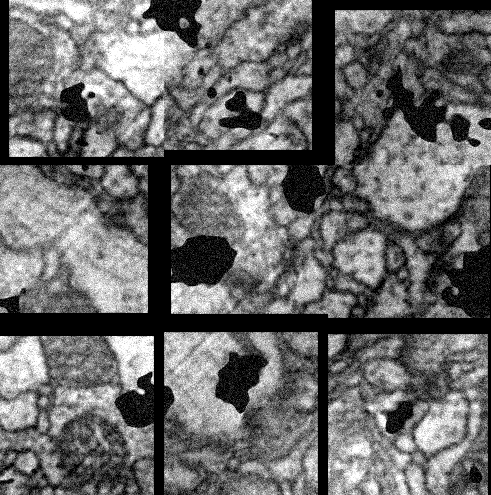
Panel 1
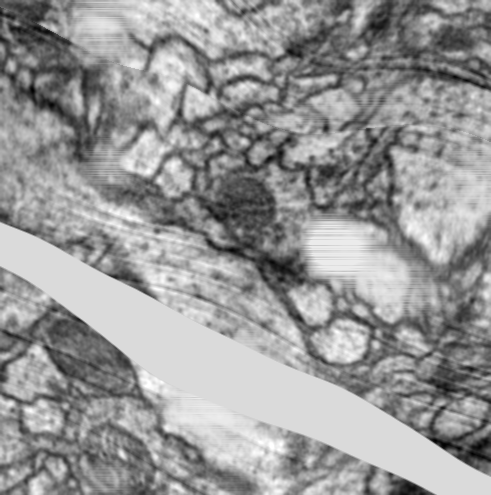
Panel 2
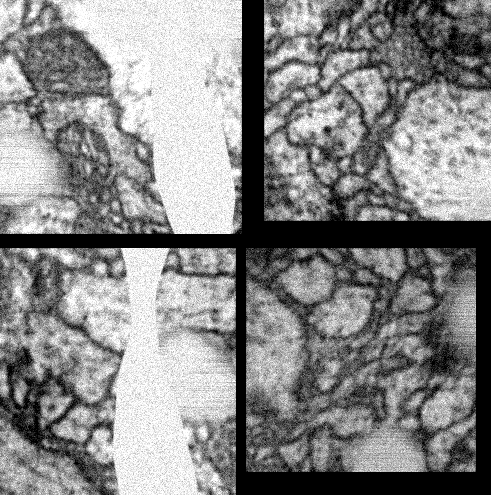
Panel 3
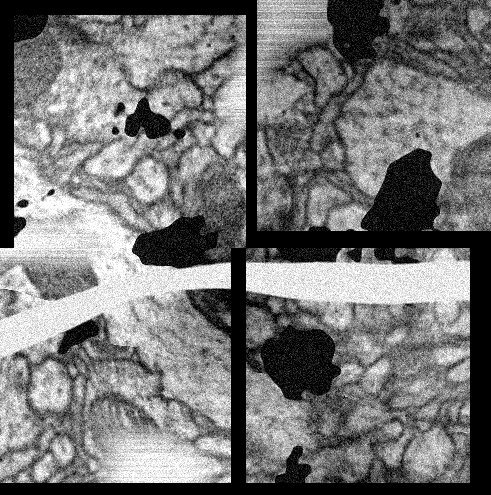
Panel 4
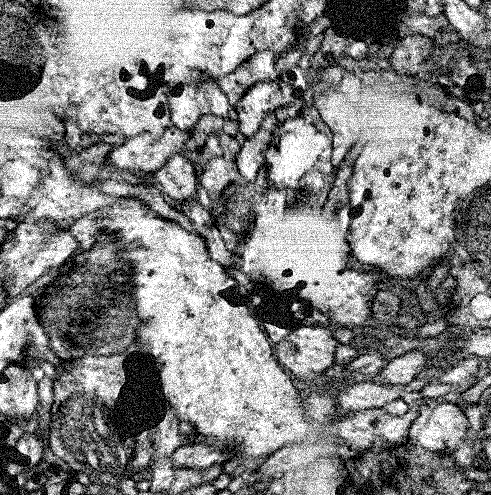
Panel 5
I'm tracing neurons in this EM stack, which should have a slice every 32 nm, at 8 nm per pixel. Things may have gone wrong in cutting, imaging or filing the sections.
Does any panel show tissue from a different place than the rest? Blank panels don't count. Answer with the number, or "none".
none

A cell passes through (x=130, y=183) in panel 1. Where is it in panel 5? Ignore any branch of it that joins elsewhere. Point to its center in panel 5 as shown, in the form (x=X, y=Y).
(x=180, y=181)

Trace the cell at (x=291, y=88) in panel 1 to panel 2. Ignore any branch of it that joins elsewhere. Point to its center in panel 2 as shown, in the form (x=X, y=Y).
(x=308, y=85)

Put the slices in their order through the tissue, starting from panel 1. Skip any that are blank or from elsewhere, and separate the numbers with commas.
1, 3, 2, 4, 5

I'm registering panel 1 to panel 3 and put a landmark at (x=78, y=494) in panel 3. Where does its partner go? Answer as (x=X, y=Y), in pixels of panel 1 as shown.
(x=93, y=228)

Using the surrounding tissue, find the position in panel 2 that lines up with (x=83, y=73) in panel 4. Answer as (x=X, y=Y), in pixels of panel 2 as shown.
(x=76, y=17)

